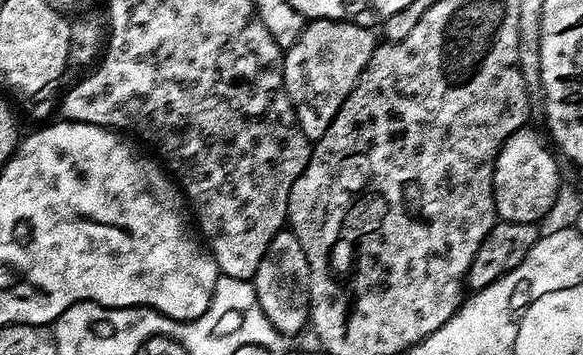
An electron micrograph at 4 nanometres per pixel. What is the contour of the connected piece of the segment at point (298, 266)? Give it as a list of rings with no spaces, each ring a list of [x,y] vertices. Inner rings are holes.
[[[283,230],[268,242],[268,250],[264,250],[260,266],[256,266],[252,283],[260,310],[268,314],[268,322],[272,322],[278,332],[293,338],[307,327],[310,318],[310,267],[304,246],[300,246],[300,238],[296,238],[294,232]]]

